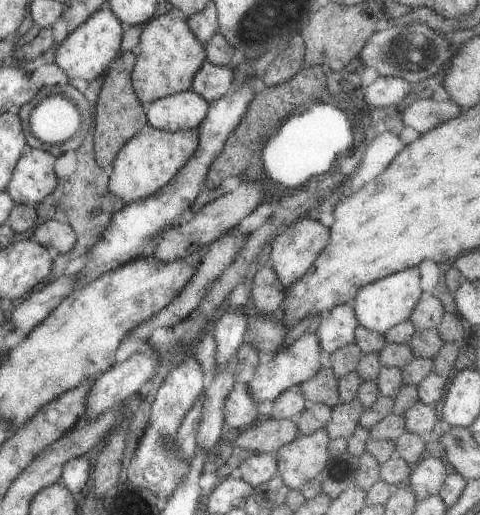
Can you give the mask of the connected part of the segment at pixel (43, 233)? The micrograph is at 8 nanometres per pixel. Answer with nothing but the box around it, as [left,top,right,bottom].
[31,221,75,254]

